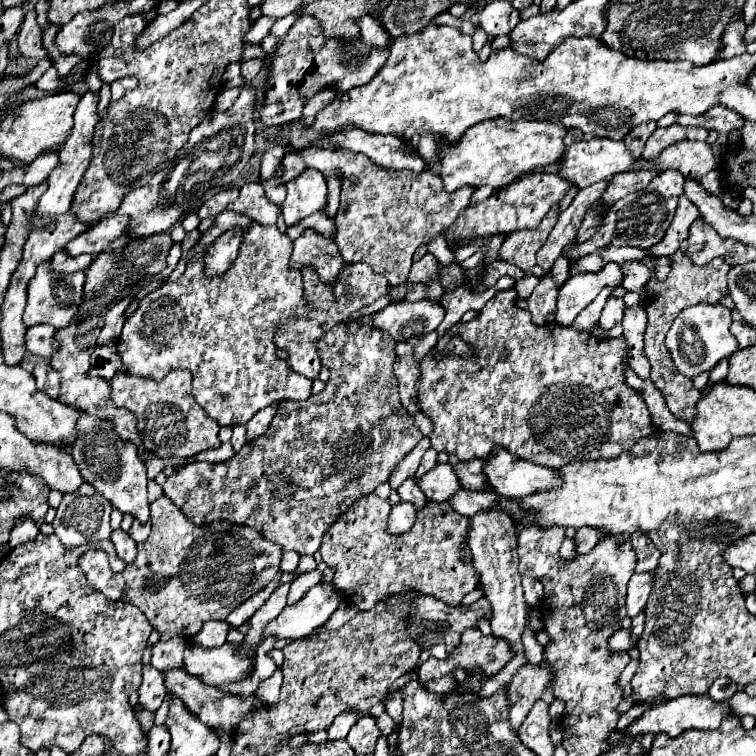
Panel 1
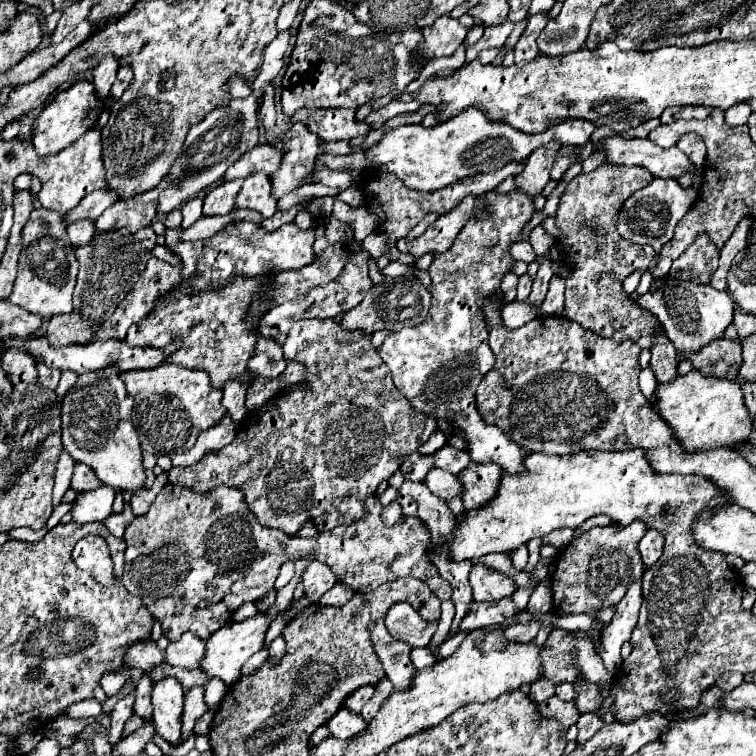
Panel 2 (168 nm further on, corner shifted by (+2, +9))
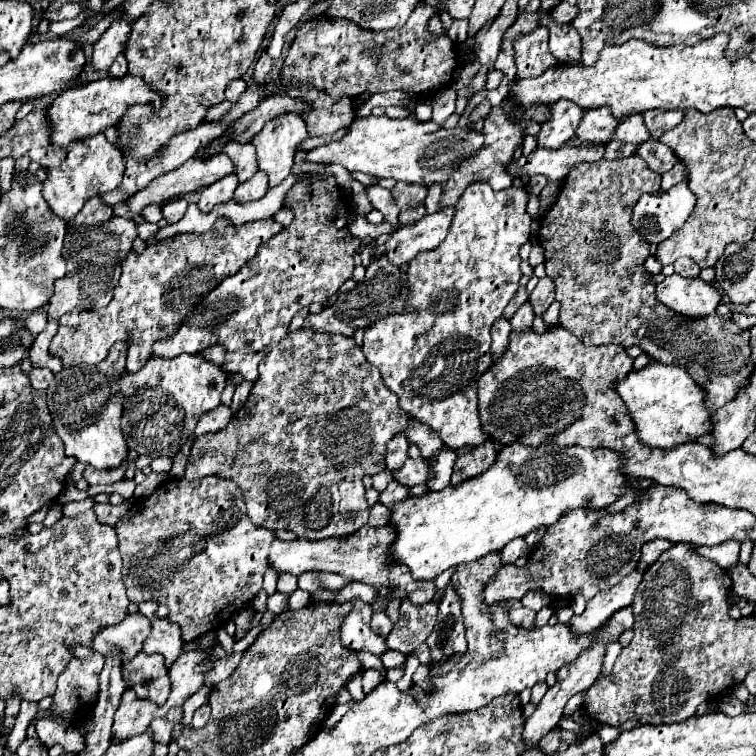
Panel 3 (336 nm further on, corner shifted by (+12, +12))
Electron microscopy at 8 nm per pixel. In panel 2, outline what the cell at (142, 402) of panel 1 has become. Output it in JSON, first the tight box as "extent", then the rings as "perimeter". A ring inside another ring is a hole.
{"extent":[120,365,226,455],"perimeter":[[[160,365],[154,369],[120,373],[120,379],[126,383],[126,391],[136,403],[134,409],[138,415],[132,419],[140,445],[152,455],[172,455],[192,449],[196,437],[202,431],[218,425],[226,415],[224,407],[220,405],[222,391],[210,387],[204,371],[192,371],[180,365]]]}

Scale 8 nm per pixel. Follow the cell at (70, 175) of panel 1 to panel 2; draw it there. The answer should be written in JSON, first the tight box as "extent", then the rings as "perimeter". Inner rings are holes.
{"extent":[92,55,118,99],"perimeter":[[[106,55],[104,61],[98,63],[98,67],[92,73],[92,85],[94,85],[94,95],[98,99],[106,99],[110,93],[110,87],[116,81],[116,71],[118,71],[118,61],[114,55]]]}

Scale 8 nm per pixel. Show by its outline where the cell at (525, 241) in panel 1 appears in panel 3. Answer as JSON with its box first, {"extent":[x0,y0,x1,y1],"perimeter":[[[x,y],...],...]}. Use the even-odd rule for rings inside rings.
{"extent":[538,156,754,412],"perimeter":[[[640,156],[600,160],[594,164],[580,164],[570,170],[562,184],[562,190],[552,204],[552,208],[540,218],[538,242],[546,256],[546,274],[556,284],[556,300],[562,304],[560,326],[578,336],[586,346],[598,344],[620,344],[624,348],[638,346],[652,360],[664,364],[678,364],[688,370],[694,382],[704,388],[704,406],[710,412],[722,408],[728,400],[736,398],[740,386],[748,382],[754,372],[750,360],[750,332],[736,328],[732,320],[724,320],[718,314],[706,320],[688,320],[678,312],[672,312],[656,300],[656,284],[652,284],[650,274],[644,268],[650,256],[650,244],[632,228],[632,208],[642,194],[656,194],[661,189],[661,175],[648,170]]]}

